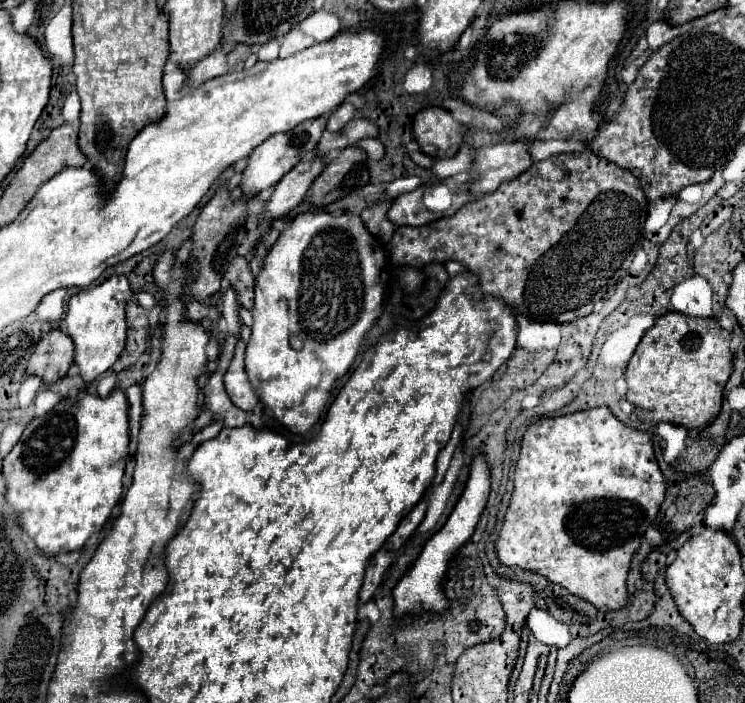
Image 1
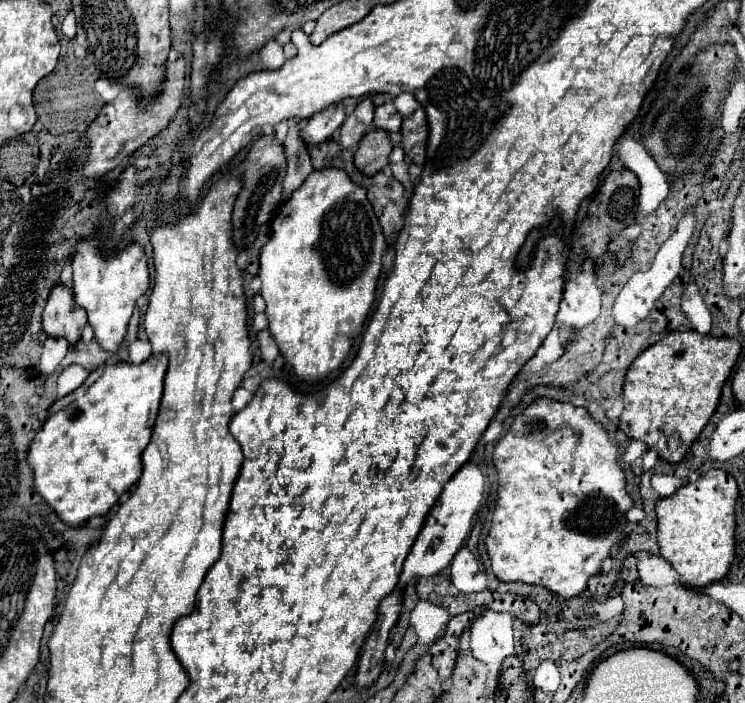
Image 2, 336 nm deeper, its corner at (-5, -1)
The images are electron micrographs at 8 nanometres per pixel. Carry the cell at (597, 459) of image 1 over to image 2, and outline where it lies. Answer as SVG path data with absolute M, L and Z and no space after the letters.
M539 397L515 417L511 429L493 449L499 487L485 547L491 559L491 569L499 581L543 585L565 599L587 589L589 577L601 569L601 563L609 557L613 545L621 541L625 511L633 507L617 455L619 447L609 441L601 423L597 423L583 407Z

